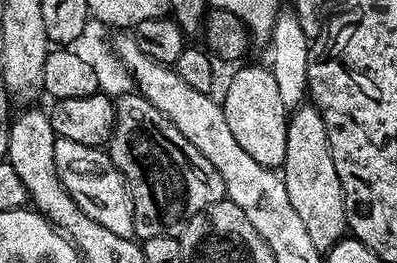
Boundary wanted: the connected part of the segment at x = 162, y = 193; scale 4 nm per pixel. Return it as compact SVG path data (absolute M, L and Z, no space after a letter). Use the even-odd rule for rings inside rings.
M130 91L115 100L115 125L109 155L123 179L127 181L127 188L131 192L135 236L140 241L157 238L157 234L174 236L182 233L183 227L187 225L189 218L193 218L193 214L226 197L225 182L221 174L217 174L213 162L209 162L209 158L205 158L205 154L201 154L201 150L197 150L197 146L193 146L193 142L189 142L189 138L185 138L185 134L181 134L181 130L177 130L177 126L173 126L173 122L165 118L165 114L161 114L161 110L157 110L157 106L140 96L138 91Z

